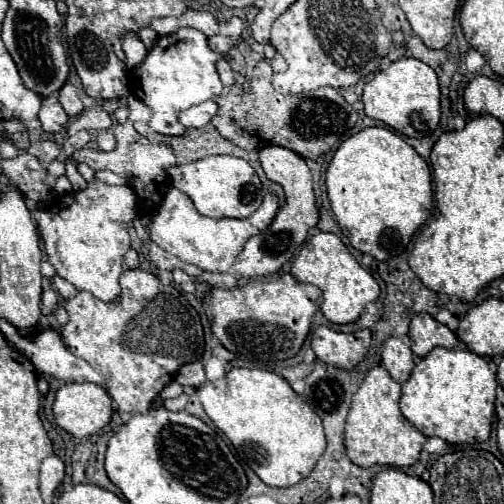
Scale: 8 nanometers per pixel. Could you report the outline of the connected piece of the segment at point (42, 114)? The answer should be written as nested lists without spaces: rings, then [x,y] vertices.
[[[47,99],[43,101],[43,107],[39,111],[39,121],[43,131],[47,133],[59,133],[63,129],[63,125],[67,123],[67,113],[63,111],[63,107],[59,105],[59,101],[55,99]]]

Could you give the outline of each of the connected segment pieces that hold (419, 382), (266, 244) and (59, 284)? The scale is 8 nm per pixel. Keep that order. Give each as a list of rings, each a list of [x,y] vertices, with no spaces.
[[[435,347],[427,357],[419,359],[409,381],[401,387],[401,413],[425,437],[441,437],[447,443],[487,441],[495,411],[497,377],[487,359],[465,349]]]
[[[265,145],[259,151],[259,159],[261,159],[261,167],[267,175],[267,179],[271,179],[273,183],[279,183],[285,191],[285,205],[279,207],[273,223],[259,235],[251,237],[245,245],[245,249],[237,255],[231,273],[235,273],[237,277],[261,277],[261,275],[269,275],[279,271],[287,261],[291,261],[301,245],[307,239],[307,233],[311,227],[315,227],[319,223],[319,205],[313,193],[313,175],[305,163],[303,157],[299,157],[295,151],[285,149],[285,147],[277,147],[277,145]]]
[[[53,277],[51,279],[51,283],[57,287],[57,291],[63,295],[63,299],[71,299],[71,297],[75,297],[75,293],[77,293],[77,289],[71,285],[71,283],[67,283],[65,279],[61,279],[61,277]]]

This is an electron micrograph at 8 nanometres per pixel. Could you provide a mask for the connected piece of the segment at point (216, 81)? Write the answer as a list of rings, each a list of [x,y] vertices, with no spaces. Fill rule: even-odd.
[[[179,29],[173,37],[161,37],[157,45],[147,53],[145,61],[137,67],[139,83],[145,93],[143,103],[153,109],[149,127],[163,135],[183,135],[185,127],[177,121],[177,113],[217,97],[223,91],[221,79],[215,71],[215,61],[221,53],[215,53],[207,47],[207,37],[195,29]],[[169,39],[175,43],[169,45]]]

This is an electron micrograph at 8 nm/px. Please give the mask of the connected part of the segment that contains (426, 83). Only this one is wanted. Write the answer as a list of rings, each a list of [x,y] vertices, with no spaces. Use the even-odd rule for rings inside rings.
[[[403,57],[377,73],[363,89],[365,115],[383,121],[407,137],[427,137],[439,123],[439,81],[435,71],[413,57]]]

